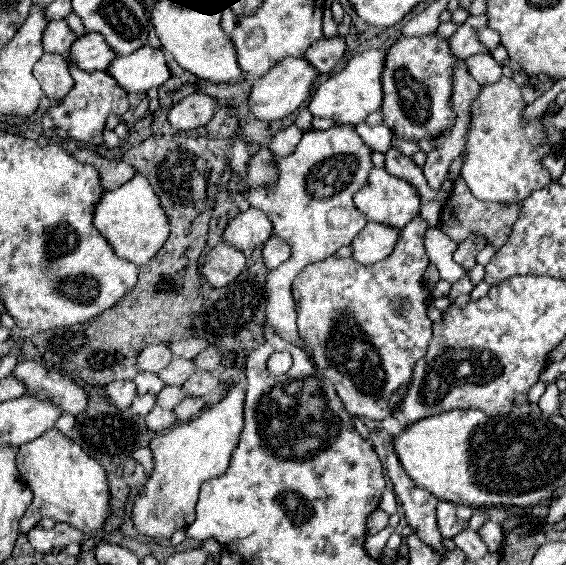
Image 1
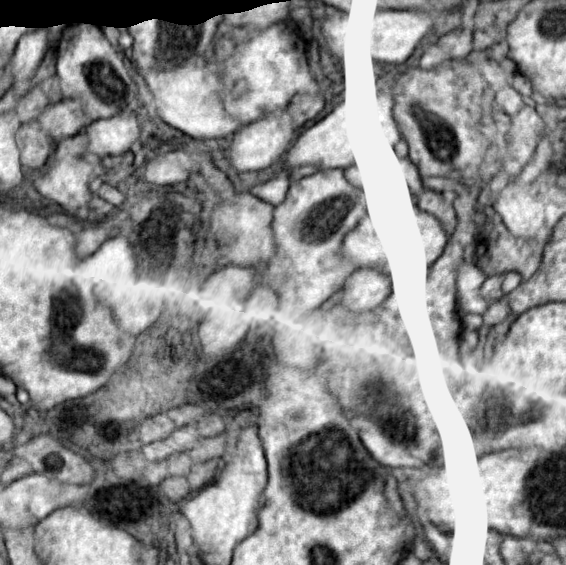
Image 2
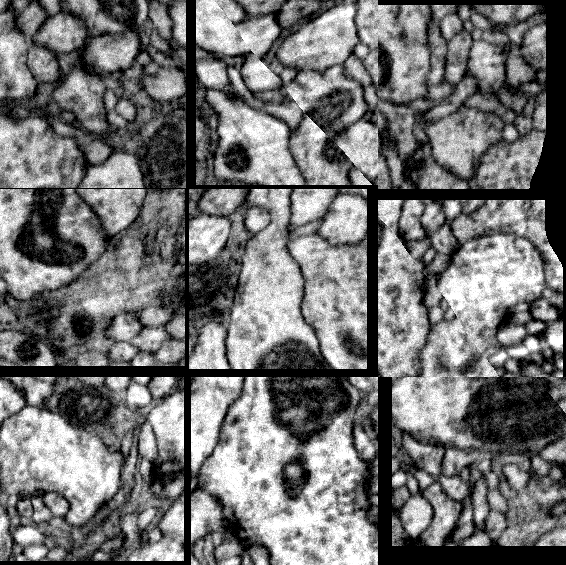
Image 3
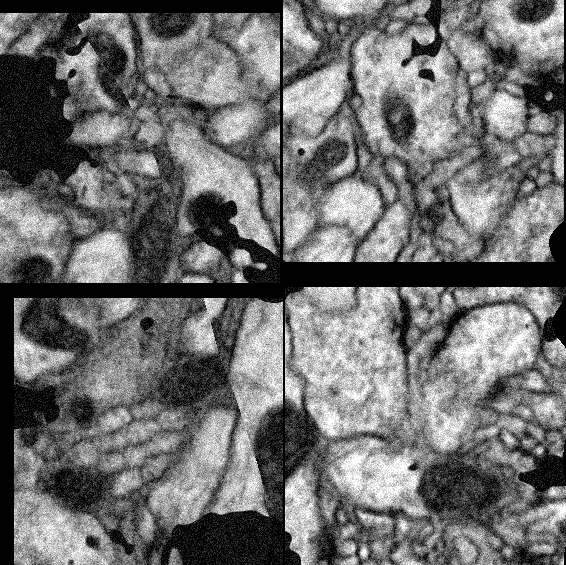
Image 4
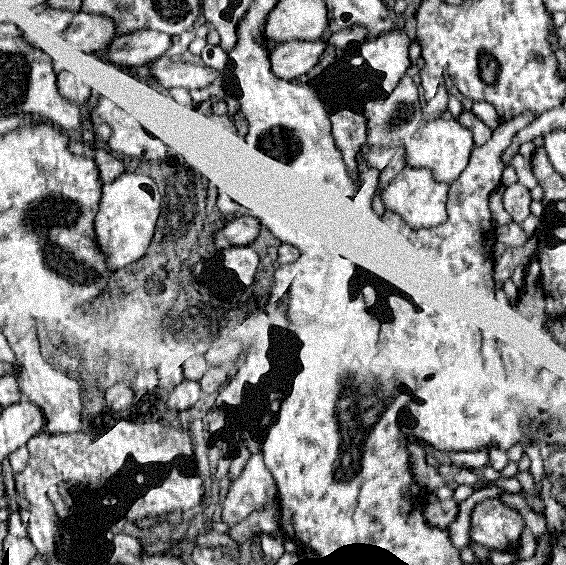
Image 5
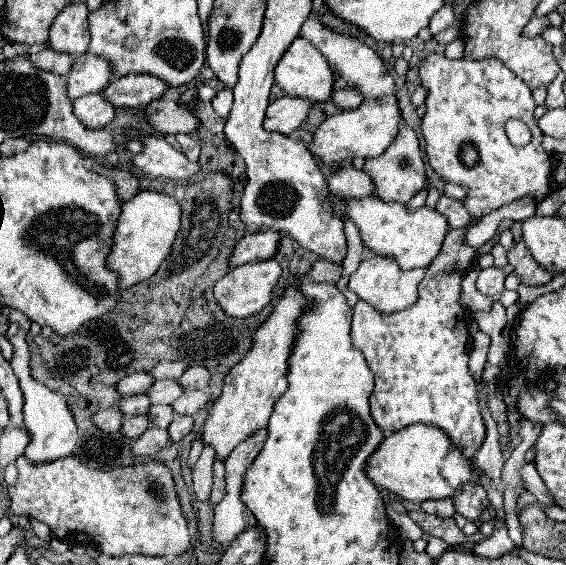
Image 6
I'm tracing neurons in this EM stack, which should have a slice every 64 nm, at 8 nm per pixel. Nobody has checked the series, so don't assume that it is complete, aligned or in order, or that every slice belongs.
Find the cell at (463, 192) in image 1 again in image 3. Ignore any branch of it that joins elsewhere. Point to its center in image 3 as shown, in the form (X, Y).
(426, 175)

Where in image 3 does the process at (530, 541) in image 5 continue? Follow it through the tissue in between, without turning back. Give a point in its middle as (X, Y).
(480, 491)

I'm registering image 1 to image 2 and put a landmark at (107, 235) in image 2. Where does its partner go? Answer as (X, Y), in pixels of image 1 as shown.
(125, 174)

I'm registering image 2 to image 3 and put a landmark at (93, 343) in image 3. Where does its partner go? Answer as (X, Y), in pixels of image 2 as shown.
(117, 449)

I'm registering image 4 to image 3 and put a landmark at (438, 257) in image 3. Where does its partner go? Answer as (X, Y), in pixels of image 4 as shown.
(438, 324)

